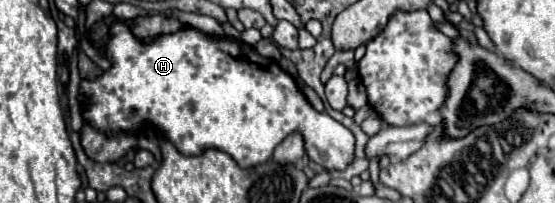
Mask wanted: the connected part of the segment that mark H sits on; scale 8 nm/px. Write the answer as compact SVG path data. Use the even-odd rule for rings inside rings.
M115 19L109 25L107 35L105 57L109 59L111 67L93 81L83 79L79 85L79 93L85 97L81 105L83 119L95 131L105 135L117 135L119 131L143 135L151 129L157 137L171 141L181 155L203 155L205 149L217 149L231 155L243 169L265 163L271 159L273 149L287 135L299 133L309 159L325 169L345 169L353 161L353 133L327 113L315 111L299 91L295 79L273 59L261 57L253 45L235 41L231 37L207 35L189 25L183 25L175 33L163 33L151 43L141 43L121 19Z

